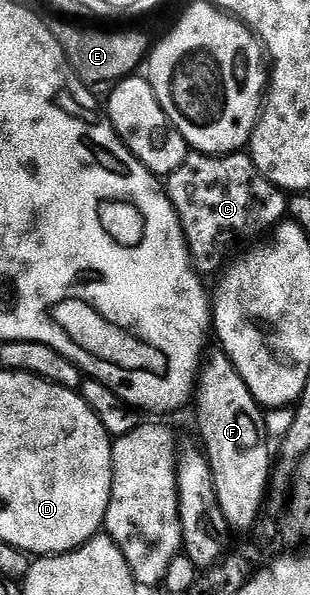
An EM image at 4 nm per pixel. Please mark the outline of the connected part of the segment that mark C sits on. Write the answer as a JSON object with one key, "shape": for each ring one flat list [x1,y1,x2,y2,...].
{"shape":[[246,153,187,154,186,160,165,180,164,190,186,235,194,269,202,277,217,276,237,247,245,248,261,240,265,231,273,232,288,215,287,192,267,181]]}

